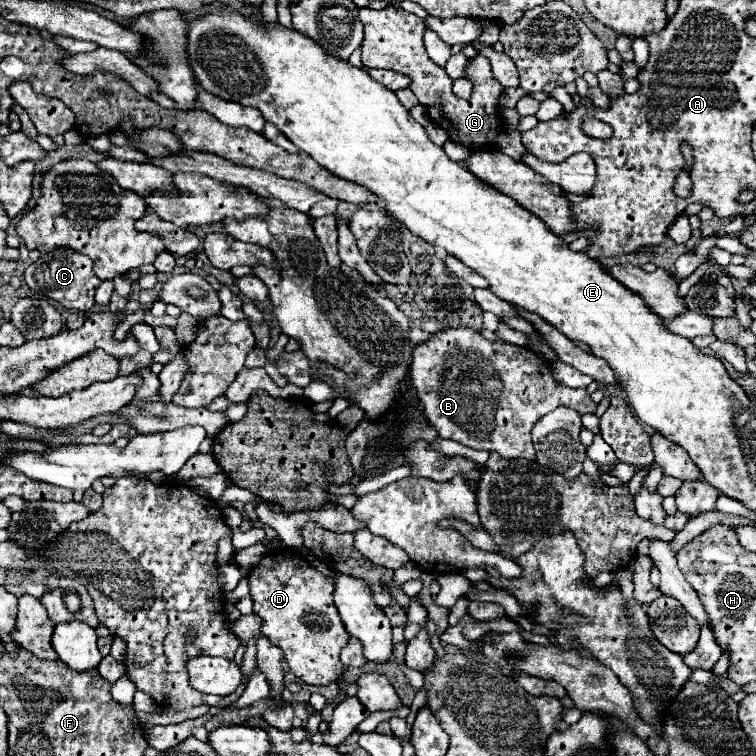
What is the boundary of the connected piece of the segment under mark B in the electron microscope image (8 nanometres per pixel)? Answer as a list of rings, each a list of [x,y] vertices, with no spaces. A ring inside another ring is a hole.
[[[472,328],[438,332],[428,342],[418,344],[412,358],[410,382],[424,404],[428,422],[442,438],[456,440],[474,450],[534,460],[530,430],[544,414],[558,406],[570,406],[580,414],[596,412],[596,404],[584,388],[574,390],[554,382],[550,364],[530,348],[490,342]]]

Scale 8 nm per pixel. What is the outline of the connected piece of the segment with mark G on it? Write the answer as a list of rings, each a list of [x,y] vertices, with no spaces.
[[[388,6],[382,10],[360,8],[360,20],[364,24],[364,42],[362,42],[362,64],[366,68],[386,68],[400,72],[412,80],[410,90],[420,100],[420,104],[428,110],[428,116],[434,124],[444,128],[452,142],[478,152],[482,148],[490,148],[496,144],[500,130],[504,128],[504,118],[500,114],[498,98],[502,94],[502,84],[492,76],[488,58],[476,56],[468,60],[468,68],[464,76],[472,76],[474,90],[470,100],[460,100],[452,92],[452,78],[444,68],[434,64],[424,48],[424,32],[428,30],[424,20],[412,12],[402,10],[400,6]]]

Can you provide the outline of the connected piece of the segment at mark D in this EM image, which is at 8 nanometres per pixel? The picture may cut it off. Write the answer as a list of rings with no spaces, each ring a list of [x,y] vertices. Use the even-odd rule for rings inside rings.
[[[278,548],[266,554],[248,574],[254,614],[264,620],[262,634],[284,650],[288,668],[306,684],[326,686],[344,672],[340,650],[350,636],[332,600],[332,580],[316,570],[300,550]]]

